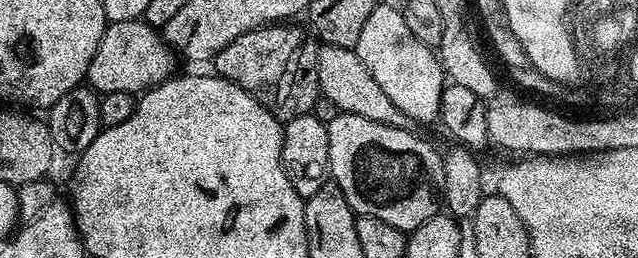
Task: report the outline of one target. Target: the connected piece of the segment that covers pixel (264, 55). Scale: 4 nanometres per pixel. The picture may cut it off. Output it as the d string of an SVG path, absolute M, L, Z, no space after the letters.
M273 22L250 30L234 38L234 42L227 44L217 54L214 61L215 75L234 82L242 90L249 92L281 122L309 115L322 93L318 44L305 32L296 22Z

